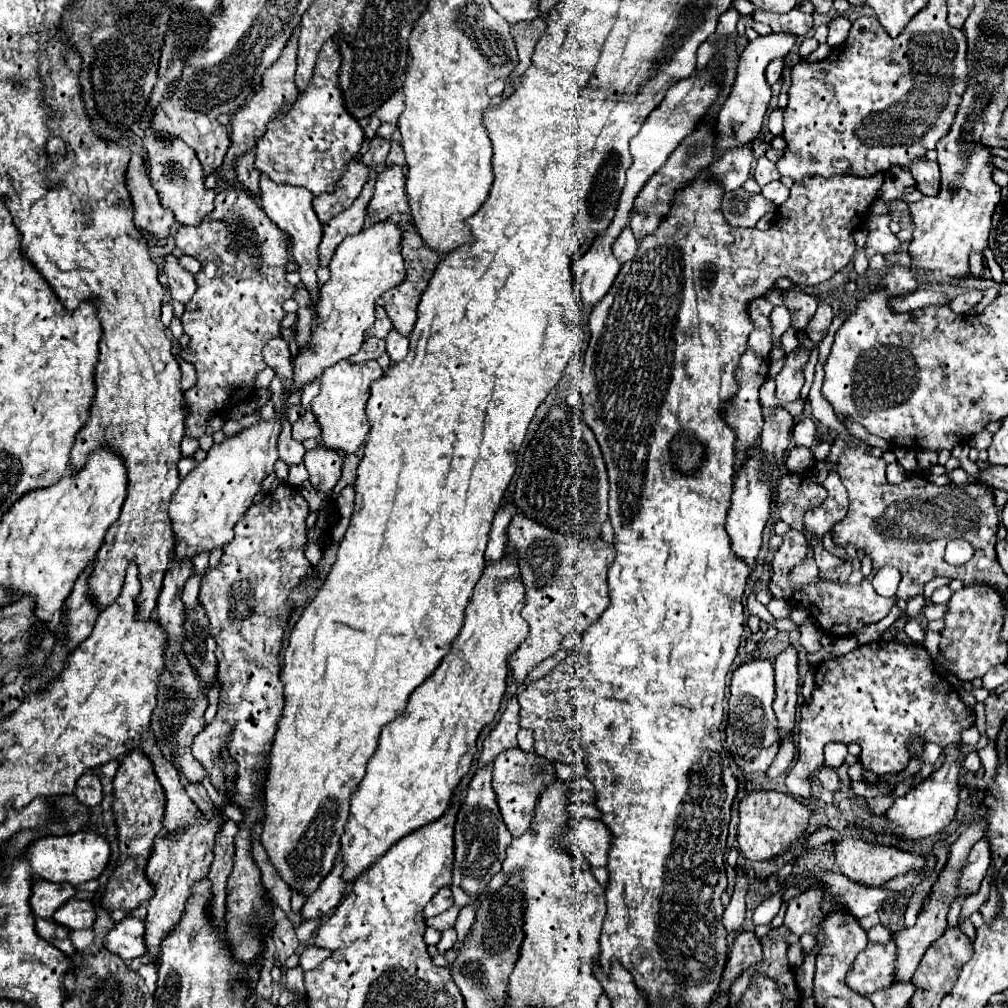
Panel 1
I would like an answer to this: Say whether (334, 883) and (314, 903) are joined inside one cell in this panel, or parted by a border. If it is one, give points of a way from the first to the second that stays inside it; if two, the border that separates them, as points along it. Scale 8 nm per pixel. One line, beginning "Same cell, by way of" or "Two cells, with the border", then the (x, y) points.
Same cell, by way of (325, 895)

